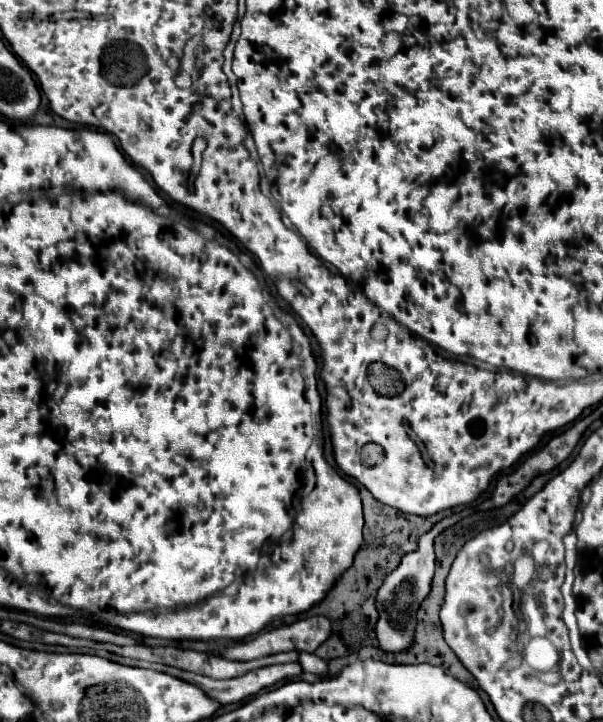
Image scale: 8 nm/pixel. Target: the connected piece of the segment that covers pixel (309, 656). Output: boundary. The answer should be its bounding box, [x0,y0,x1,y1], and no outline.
[299,653,327,675]

